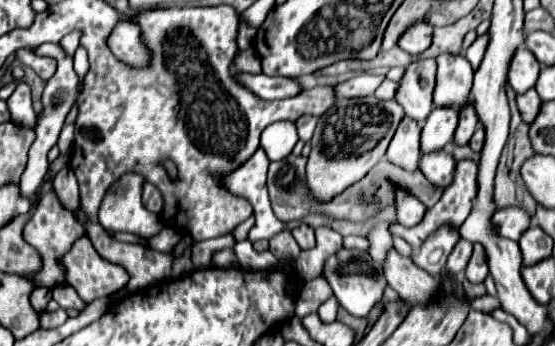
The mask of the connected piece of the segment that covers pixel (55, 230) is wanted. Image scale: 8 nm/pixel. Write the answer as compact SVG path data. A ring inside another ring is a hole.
M49 192L41 198L41 204L35 212L35 216L31 218L31 222L25 226L25 240L35 246L43 258L43 270L41 274L33 276L31 280L39 286L45 288L53 288L57 284L63 284L63 270L59 266L61 256L71 248L71 244L77 240L77 236L83 236L85 228L81 224L77 224L75 216L71 210L65 210L65 206L59 202L59 198L55 196L55 192Z

